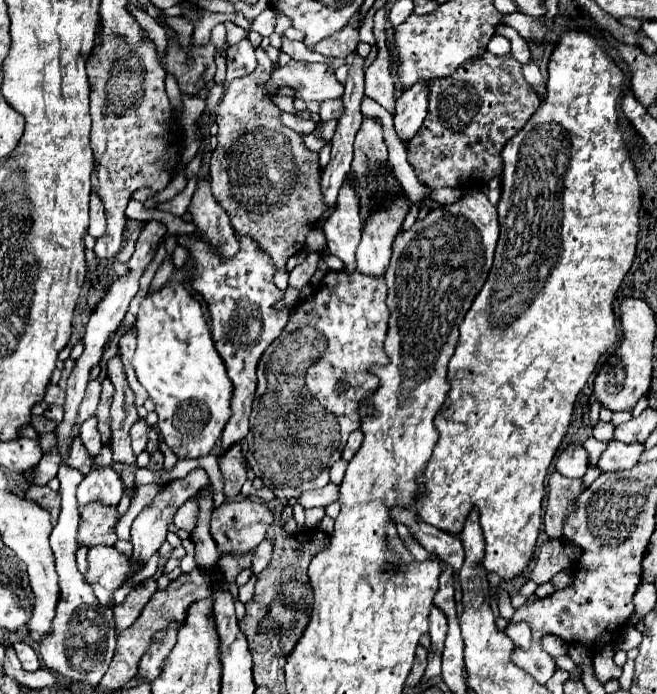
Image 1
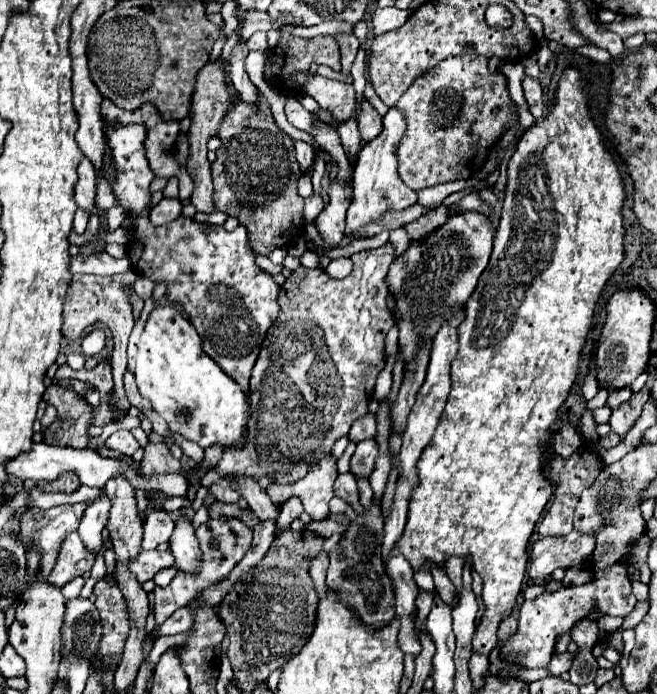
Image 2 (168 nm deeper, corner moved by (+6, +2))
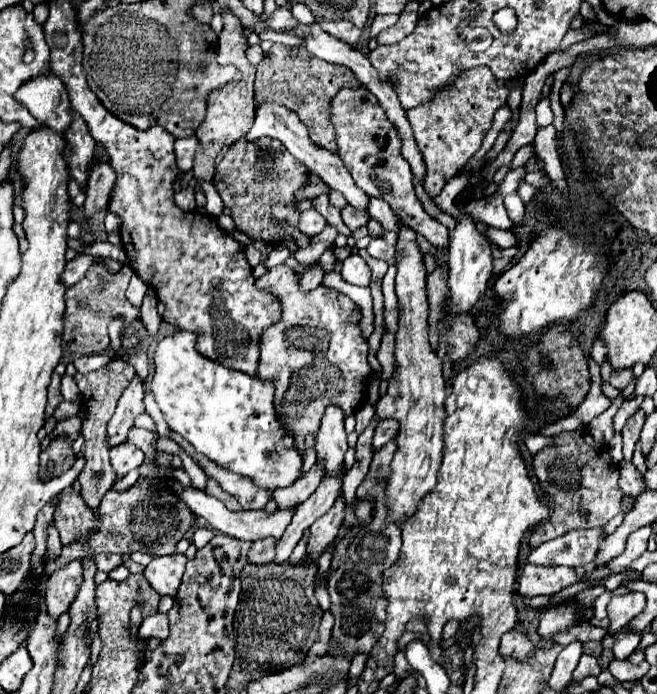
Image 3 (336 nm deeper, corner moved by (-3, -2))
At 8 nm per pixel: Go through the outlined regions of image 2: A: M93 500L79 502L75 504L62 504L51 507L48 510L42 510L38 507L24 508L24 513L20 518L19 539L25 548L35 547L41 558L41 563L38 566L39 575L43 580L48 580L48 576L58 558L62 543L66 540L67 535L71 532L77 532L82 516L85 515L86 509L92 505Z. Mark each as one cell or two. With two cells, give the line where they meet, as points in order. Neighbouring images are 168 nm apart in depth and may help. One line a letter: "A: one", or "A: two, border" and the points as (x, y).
A: one

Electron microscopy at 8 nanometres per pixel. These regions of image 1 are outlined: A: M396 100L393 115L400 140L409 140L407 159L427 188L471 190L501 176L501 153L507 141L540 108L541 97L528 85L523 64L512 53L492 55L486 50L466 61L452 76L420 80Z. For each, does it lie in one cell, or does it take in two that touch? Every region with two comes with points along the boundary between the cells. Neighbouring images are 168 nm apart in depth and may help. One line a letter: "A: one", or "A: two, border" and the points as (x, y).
A: two, border (429, 80), (426, 114), (419, 128), (409, 140)

